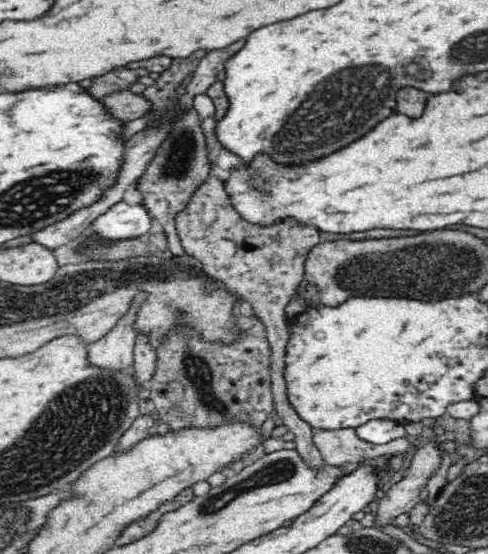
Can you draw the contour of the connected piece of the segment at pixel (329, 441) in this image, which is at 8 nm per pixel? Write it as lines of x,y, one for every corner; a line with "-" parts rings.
355,428
337,430
316,430
313,442
322,455
323,461
335,467
345,464
356,465
360,461
390,458
395,447
410,447
408,439
404,444
376,445
362,441

